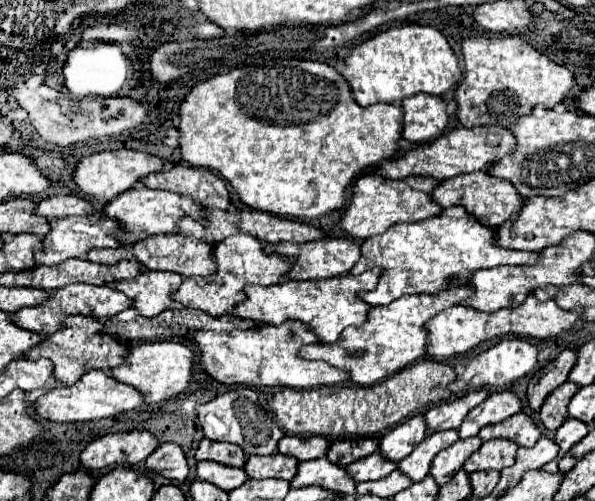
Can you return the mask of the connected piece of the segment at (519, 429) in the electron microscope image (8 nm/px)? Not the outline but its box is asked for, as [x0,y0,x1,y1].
[479,412,541,446]

